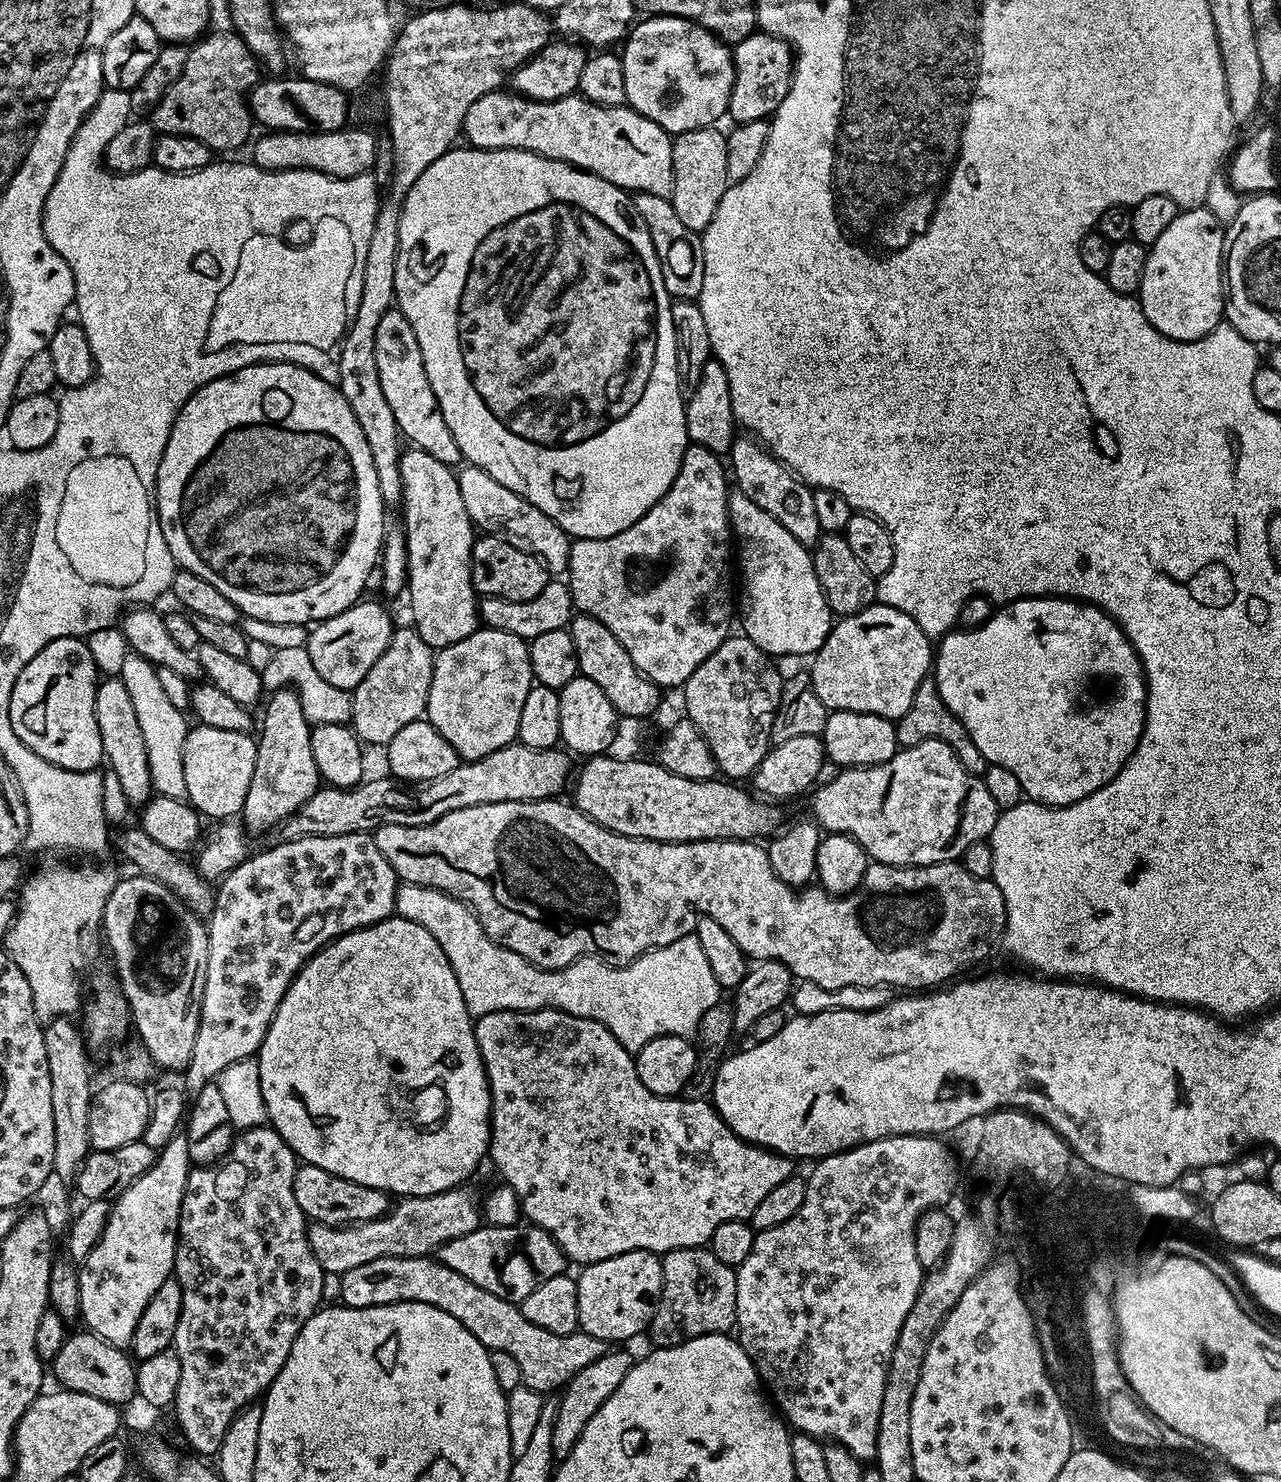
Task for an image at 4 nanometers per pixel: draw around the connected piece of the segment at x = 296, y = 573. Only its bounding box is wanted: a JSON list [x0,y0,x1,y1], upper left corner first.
[156,362,386,626]

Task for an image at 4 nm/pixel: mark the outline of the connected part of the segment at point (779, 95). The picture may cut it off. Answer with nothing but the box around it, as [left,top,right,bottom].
[727,30,793,125]

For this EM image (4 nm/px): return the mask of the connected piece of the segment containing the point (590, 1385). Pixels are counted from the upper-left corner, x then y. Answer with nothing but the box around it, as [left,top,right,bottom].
[552,1350,634,1461]

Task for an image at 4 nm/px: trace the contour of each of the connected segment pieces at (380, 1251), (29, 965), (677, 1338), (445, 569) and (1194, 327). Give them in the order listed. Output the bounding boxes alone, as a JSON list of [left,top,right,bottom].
[[308,1186,482,1273],[2,868,118,1018],[647,1246,736,1348],[400,447,478,650],[1138,206,1226,340]]

